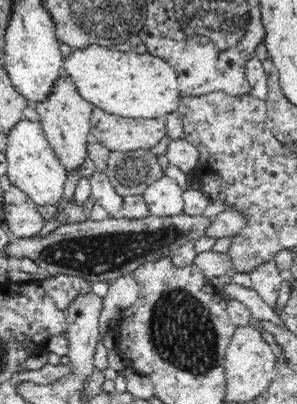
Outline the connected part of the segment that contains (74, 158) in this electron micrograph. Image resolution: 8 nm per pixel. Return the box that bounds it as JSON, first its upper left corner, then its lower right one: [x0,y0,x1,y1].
[36,73,94,173]

